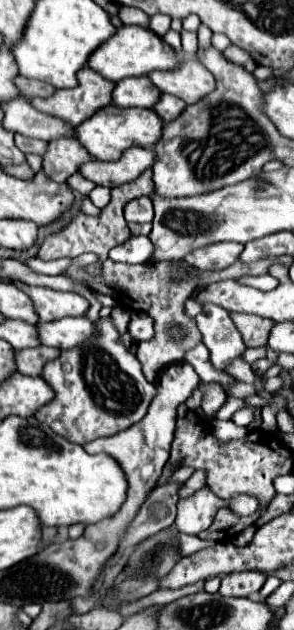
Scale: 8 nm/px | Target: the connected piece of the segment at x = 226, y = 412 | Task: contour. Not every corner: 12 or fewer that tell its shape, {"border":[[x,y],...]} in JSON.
{"border":[[228,397],[216,419],[228,421],[238,409],[246,407],[242,399]]}

